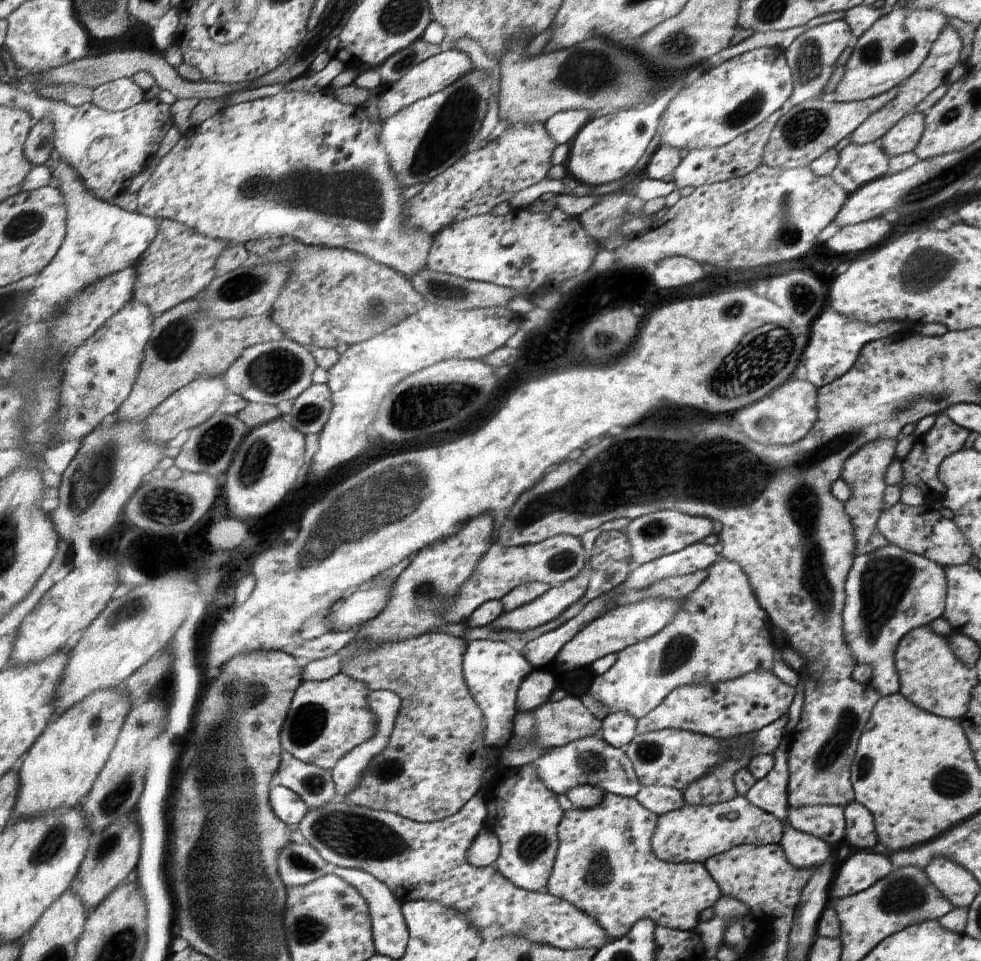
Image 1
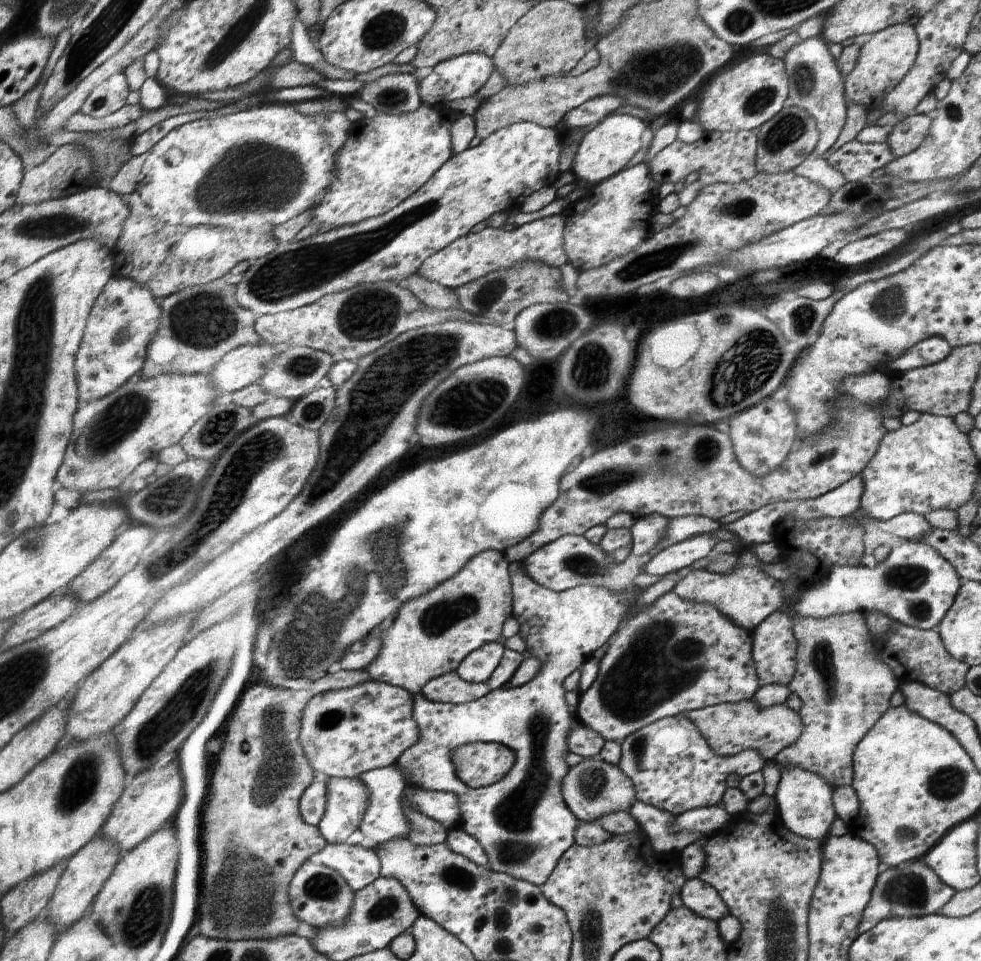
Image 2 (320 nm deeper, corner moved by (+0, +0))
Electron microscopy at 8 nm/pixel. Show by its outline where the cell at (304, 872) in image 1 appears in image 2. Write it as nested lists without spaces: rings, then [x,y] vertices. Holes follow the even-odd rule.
[[[309,860],[297,870],[289,886],[289,898],[295,914],[300,922],[308,922],[315,930],[342,927],[349,920],[354,893],[336,869]]]

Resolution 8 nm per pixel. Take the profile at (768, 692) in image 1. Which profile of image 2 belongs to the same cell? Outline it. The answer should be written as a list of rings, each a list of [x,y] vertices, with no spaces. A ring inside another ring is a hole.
[[[753,700],[707,706],[684,716],[696,723],[714,752],[723,757],[750,749],[760,753],[766,762],[772,761],[782,749],[798,742],[804,730],[801,715],[785,704],[760,709]]]

